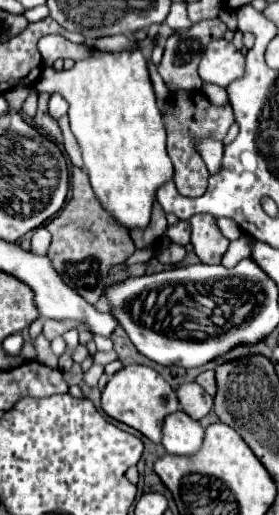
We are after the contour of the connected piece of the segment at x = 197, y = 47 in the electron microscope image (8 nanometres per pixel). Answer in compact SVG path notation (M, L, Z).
M196 22L194 26L190 26L190 30L184 32L176 32L166 40L166 48L164 48L164 58L158 64L158 72L164 78L164 82L170 86L170 90L176 88L184 88L184 90L200 90L202 88L202 78L198 76L198 64L200 58L206 52L206 46L212 40L220 40L226 34L226 26L220 26L220 22Z

